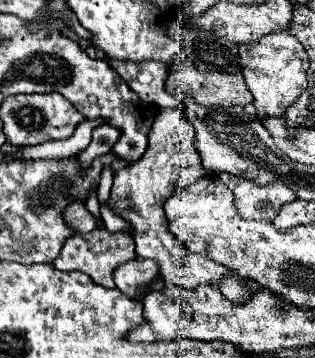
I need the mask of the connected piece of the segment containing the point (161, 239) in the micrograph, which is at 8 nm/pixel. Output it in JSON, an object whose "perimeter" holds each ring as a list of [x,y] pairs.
{"perimeter":[[[183,108],[159,110],[153,128],[149,132],[149,146],[145,154],[137,162],[119,170],[119,182],[115,180],[111,188],[111,198],[107,200],[111,212],[121,216],[131,226],[135,234],[137,254],[141,258],[157,260],[161,266],[163,280],[181,288],[194,289],[199,284],[213,284],[225,272],[229,272],[225,266],[213,264],[213,260],[185,250],[185,246],[181,246],[177,236],[169,232],[169,222],[165,220],[165,210],[163,210],[165,200],[169,200],[169,196],[177,188],[195,184],[205,176],[207,172],[193,144],[193,128],[189,120],[185,120]]]}

